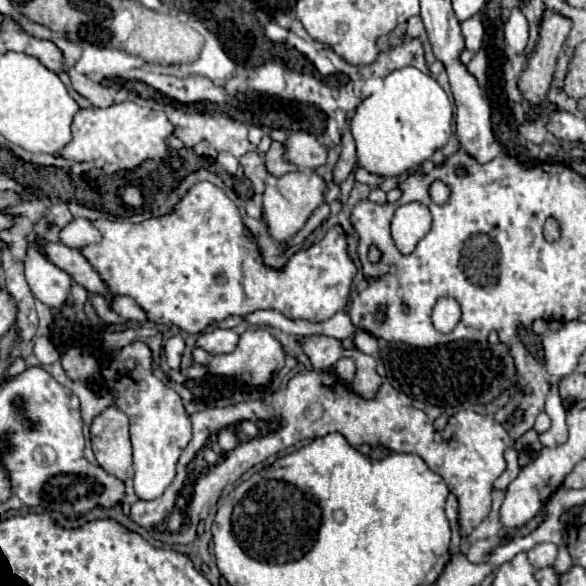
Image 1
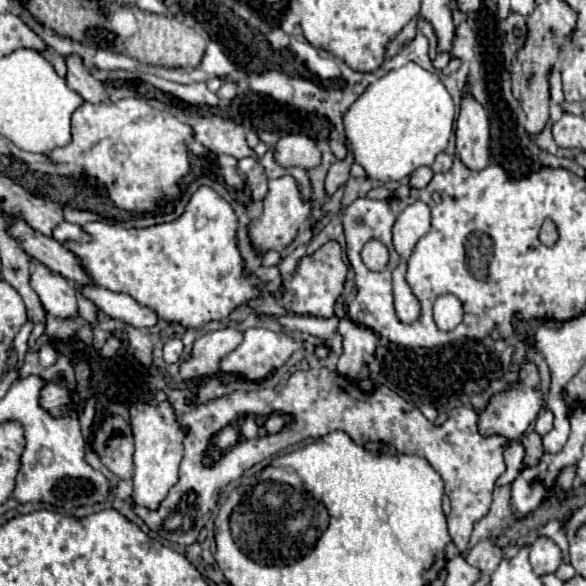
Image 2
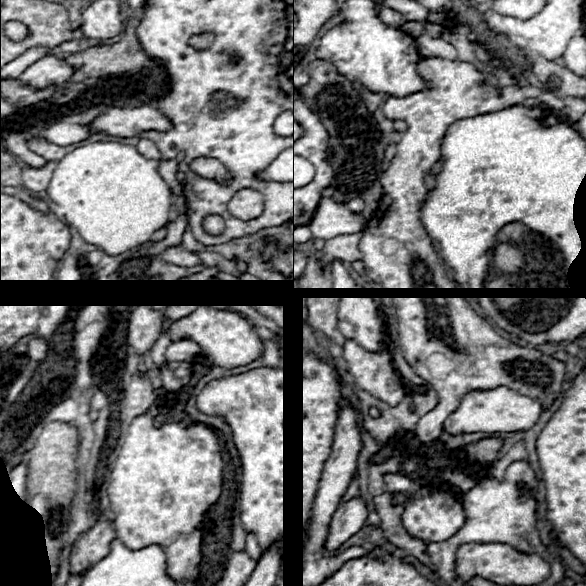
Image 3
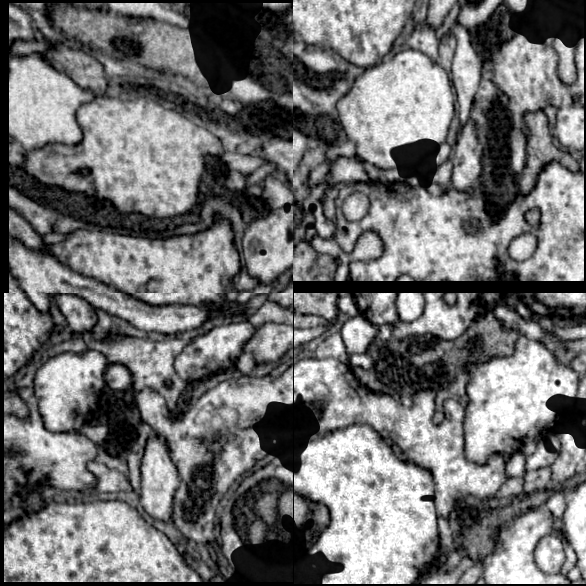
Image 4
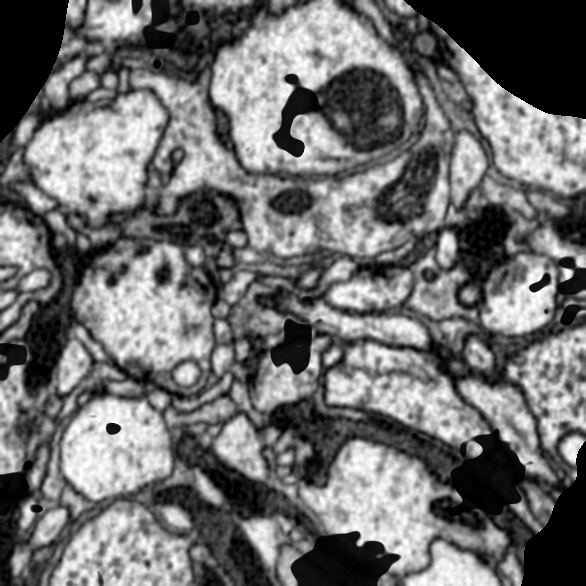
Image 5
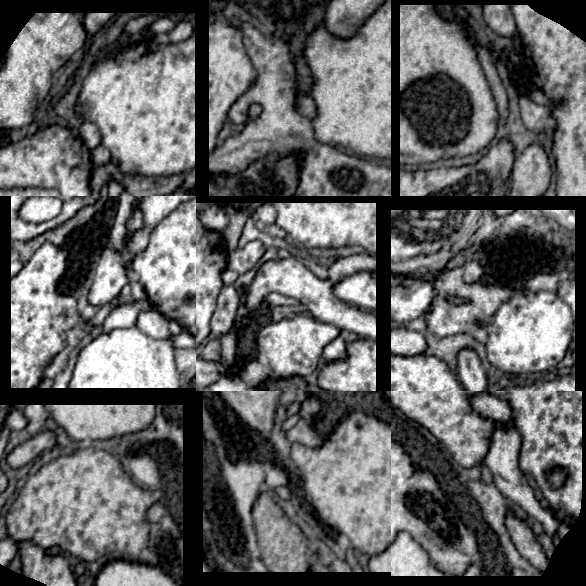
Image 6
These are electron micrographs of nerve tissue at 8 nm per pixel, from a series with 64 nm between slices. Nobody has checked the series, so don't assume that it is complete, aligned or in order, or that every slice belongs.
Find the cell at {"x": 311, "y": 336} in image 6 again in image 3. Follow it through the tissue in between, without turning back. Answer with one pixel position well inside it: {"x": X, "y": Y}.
{"x": 230, "y": 340}

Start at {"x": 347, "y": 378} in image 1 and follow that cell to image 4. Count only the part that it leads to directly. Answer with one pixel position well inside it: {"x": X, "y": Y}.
{"x": 359, "y": 331}

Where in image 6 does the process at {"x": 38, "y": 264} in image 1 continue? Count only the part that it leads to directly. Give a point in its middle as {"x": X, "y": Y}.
{"x": 470, "y": 371}

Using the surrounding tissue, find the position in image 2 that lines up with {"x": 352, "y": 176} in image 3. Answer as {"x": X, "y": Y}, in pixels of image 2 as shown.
{"x": 396, "y": 365}

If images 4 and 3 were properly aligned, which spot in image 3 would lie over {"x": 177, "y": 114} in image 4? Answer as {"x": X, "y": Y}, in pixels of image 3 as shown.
{"x": 119, "y": 453}

